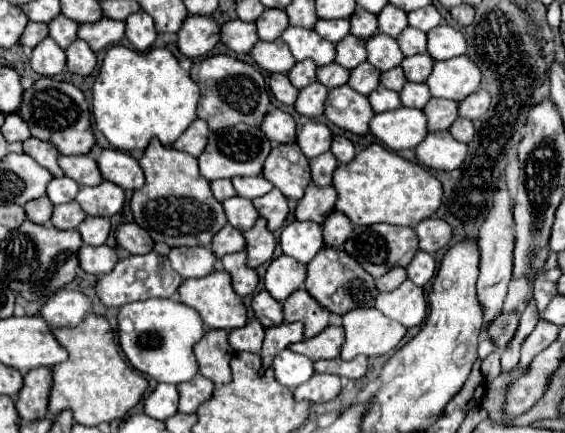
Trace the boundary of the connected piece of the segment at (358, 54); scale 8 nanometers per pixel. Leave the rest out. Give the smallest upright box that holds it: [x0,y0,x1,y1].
[335,35,367,69]

